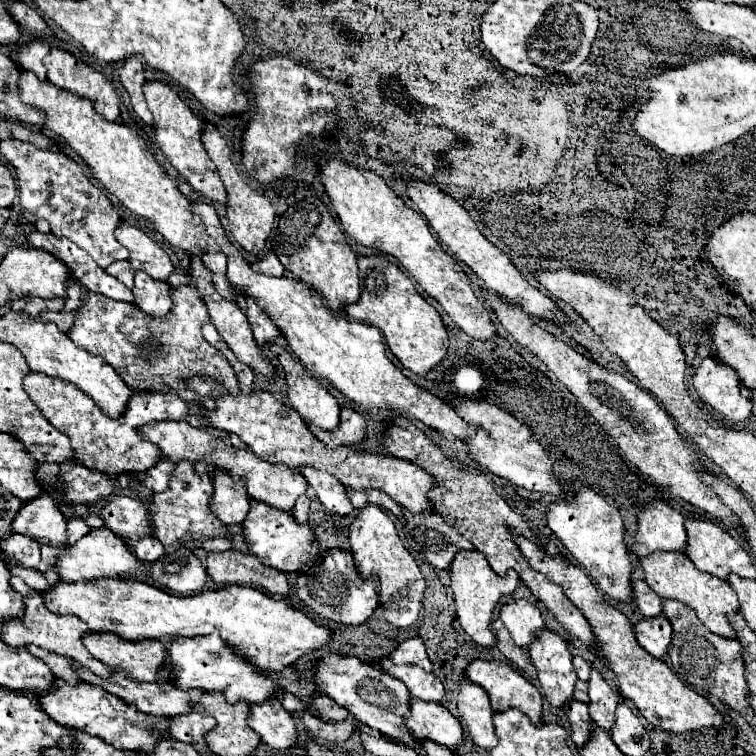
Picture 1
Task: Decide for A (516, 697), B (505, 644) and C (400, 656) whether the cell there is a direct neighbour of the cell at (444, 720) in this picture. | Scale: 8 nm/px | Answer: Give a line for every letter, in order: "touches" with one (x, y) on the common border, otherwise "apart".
A: apart
B: apart
C: apart

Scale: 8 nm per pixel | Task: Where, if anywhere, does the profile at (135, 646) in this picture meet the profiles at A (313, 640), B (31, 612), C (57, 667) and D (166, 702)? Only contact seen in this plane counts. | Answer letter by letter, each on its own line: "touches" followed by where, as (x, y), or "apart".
A: touches (126, 638)
B: touches (92, 654)
C: apart
D: touches (133, 679)

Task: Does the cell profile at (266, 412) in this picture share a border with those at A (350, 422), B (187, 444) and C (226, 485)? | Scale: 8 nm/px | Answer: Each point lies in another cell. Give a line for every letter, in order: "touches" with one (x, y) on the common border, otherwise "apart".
A: touches (324, 443)
B: touches (270, 461)
C: apart

